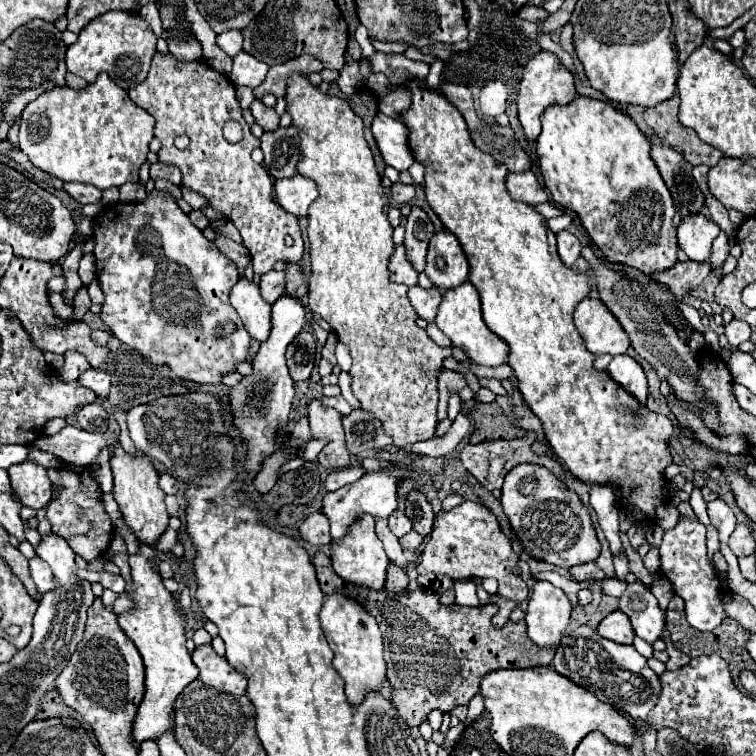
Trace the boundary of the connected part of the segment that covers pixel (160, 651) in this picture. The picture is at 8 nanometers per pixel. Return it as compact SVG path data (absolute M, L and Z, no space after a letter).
M142 544L140 552L128 558L132 566L132 580L134 580L134 588L130 594L132 600L136 602L136 608L118 618L120 628L124 628L126 636L134 642L146 666L146 692L138 708L138 716L134 720L134 732L132 732L136 742L158 738L164 730L172 726L174 700L178 698L182 688L188 686L198 676L198 668L192 662L190 652L186 650L184 614L178 610L174 596L164 588L160 574L150 566L152 556L154 556L154 548Z

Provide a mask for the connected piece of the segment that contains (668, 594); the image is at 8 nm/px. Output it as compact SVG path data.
M658 576L654 582L652 582L652 594L658 598L658 602L662 604L662 610L666 610L670 598L674 596L674 590L672 590L672 584L664 578L664 576Z

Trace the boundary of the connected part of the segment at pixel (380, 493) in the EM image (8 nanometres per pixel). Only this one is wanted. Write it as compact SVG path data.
M382 470L382 472L366 472L358 482L348 484L348 486L336 490L336 492L328 492L328 494L324 496L324 500L322 500L322 512L324 512L324 514L328 516L328 520L330 520L332 540L340 540L342 536L346 536L346 534L348 534L348 526L352 526L352 524L354 524L356 520L360 520L360 516L364 516L364 514L370 514L370 516L374 516L374 518L388 518L388 516L396 510L396 484L398 484L398 480L404 478L404 476L414 478L412 474L406 474L406 472L402 472L402 470L396 470L396 472L386 472L386 470Z

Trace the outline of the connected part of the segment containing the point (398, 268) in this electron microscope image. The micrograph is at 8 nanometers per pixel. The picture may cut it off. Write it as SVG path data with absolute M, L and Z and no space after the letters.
M396 244L396 250L390 260L390 280L404 286L414 286L418 282L418 272L412 268L410 260L406 258L404 244Z

